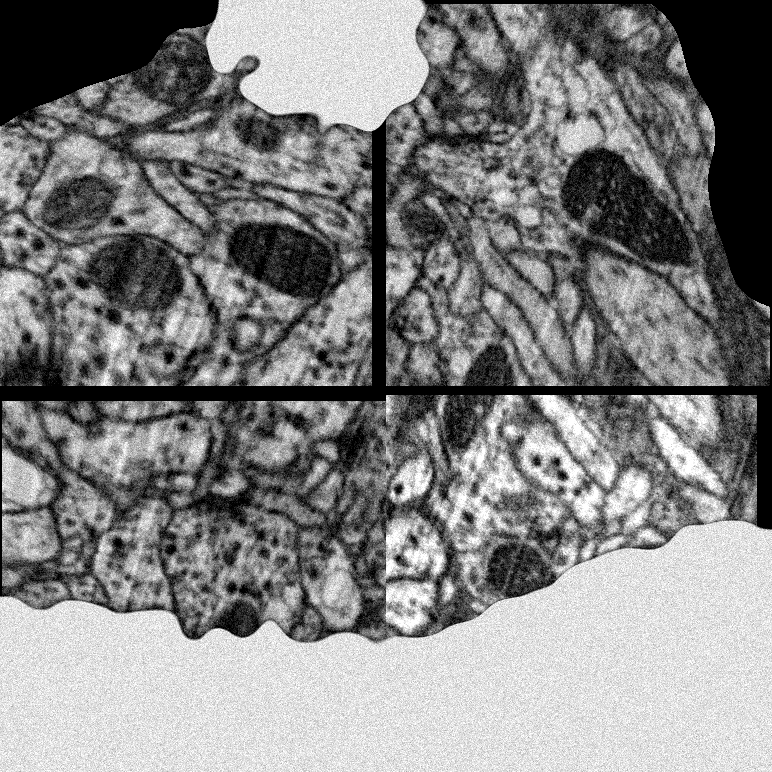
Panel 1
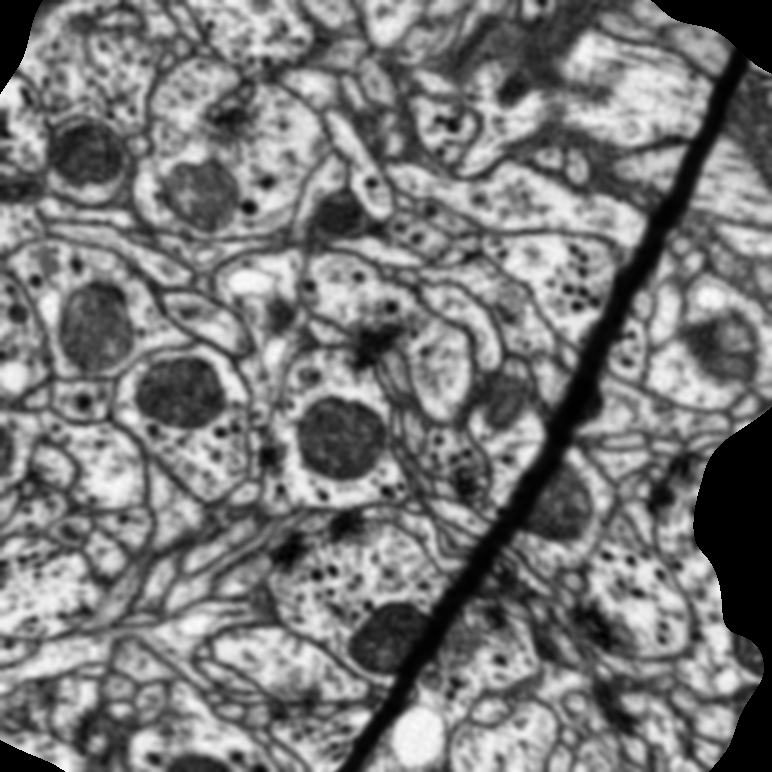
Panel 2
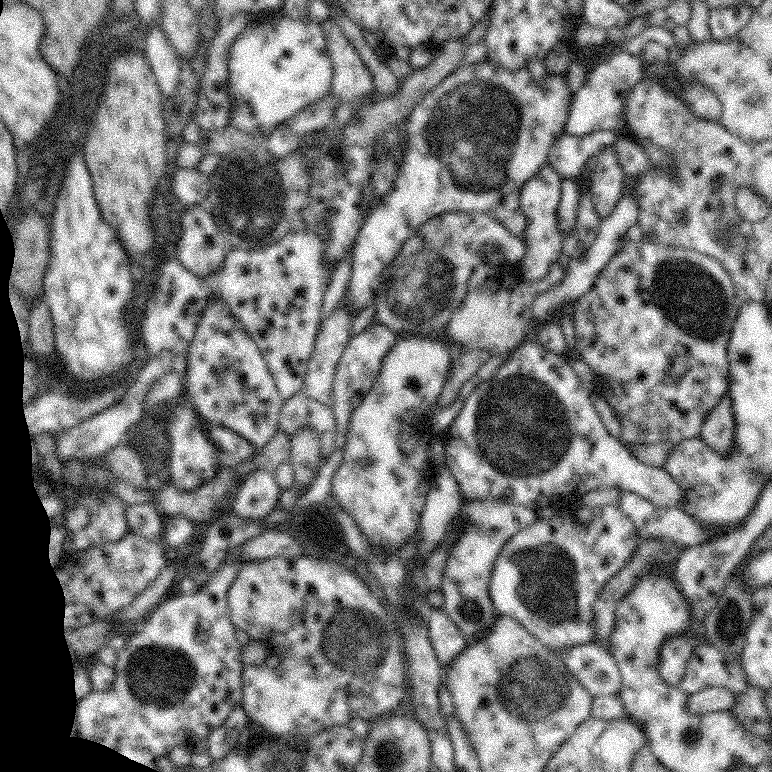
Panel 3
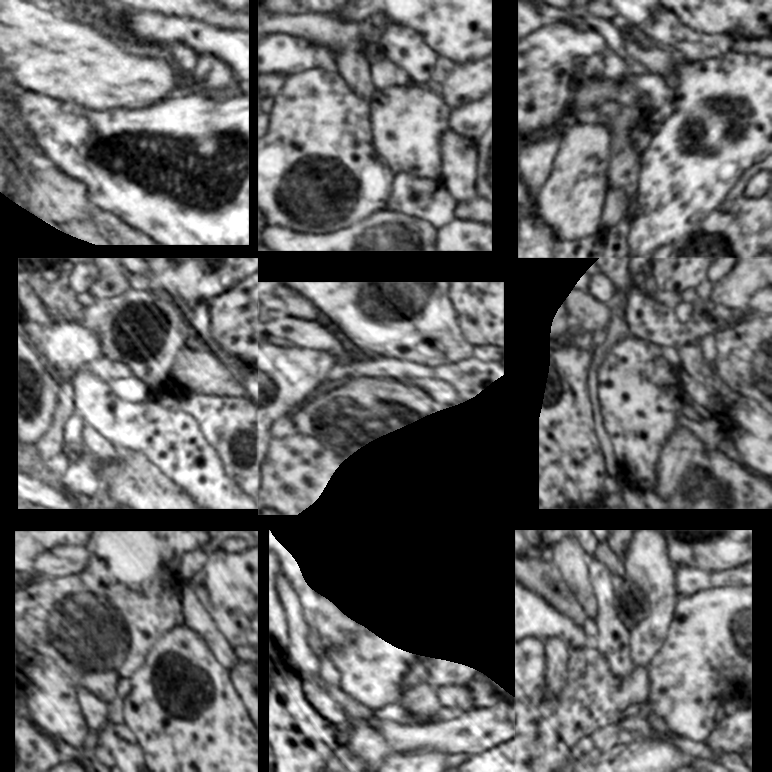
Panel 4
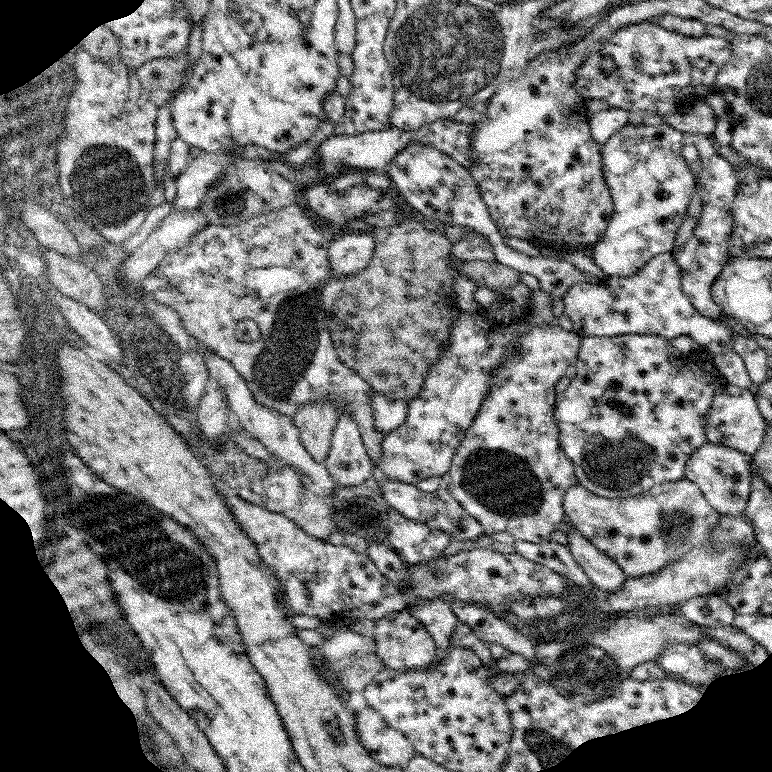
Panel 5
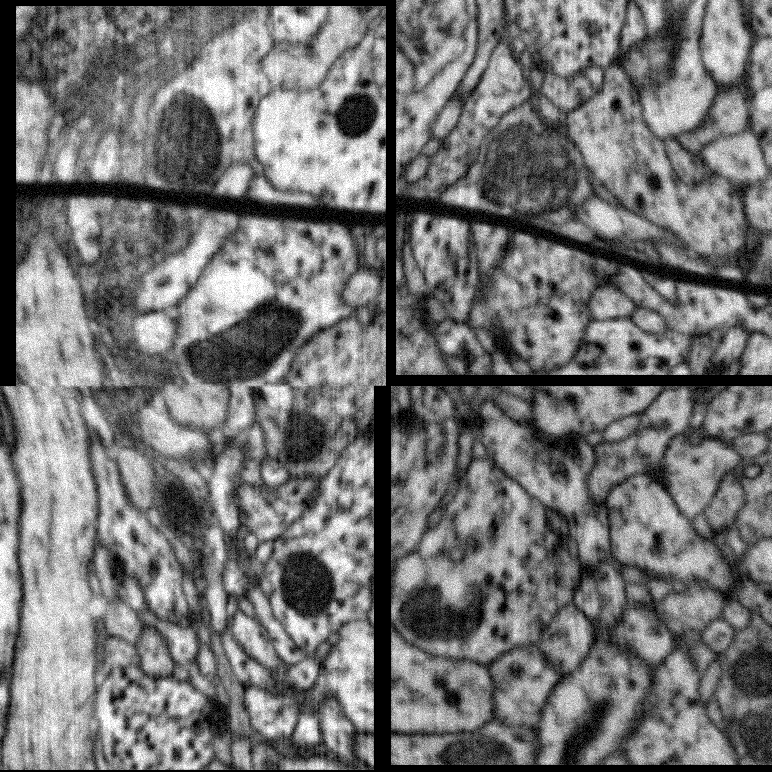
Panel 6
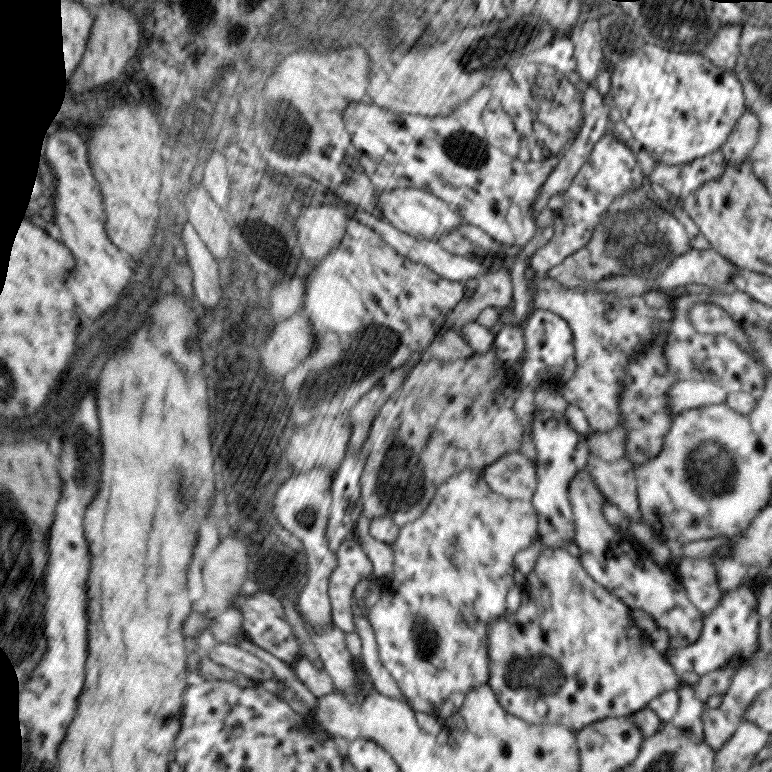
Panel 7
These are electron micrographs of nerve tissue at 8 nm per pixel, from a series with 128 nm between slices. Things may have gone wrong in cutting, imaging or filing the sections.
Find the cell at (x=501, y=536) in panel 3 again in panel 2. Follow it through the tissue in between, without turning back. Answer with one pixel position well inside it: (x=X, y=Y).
(x=201, y=318)

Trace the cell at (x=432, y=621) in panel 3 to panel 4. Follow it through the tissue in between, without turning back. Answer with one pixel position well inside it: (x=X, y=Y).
(x=309, y=334)

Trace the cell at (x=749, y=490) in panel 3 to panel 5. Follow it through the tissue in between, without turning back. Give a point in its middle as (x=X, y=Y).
(x=648, y=176)

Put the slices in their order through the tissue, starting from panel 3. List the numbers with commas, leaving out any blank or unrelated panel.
3, 2, 4, 1, 5, 6, 7

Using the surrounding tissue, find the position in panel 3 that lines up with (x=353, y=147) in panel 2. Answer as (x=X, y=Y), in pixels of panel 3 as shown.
(x=248, y=540)

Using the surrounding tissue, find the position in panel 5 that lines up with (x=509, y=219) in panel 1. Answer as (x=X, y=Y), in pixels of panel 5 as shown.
(x=281, y=524)

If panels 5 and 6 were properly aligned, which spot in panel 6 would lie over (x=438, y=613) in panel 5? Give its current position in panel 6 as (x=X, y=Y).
(x=194, y=644)

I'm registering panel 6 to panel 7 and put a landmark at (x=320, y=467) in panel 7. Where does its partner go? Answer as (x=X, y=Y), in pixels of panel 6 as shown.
(x=202, y=405)

